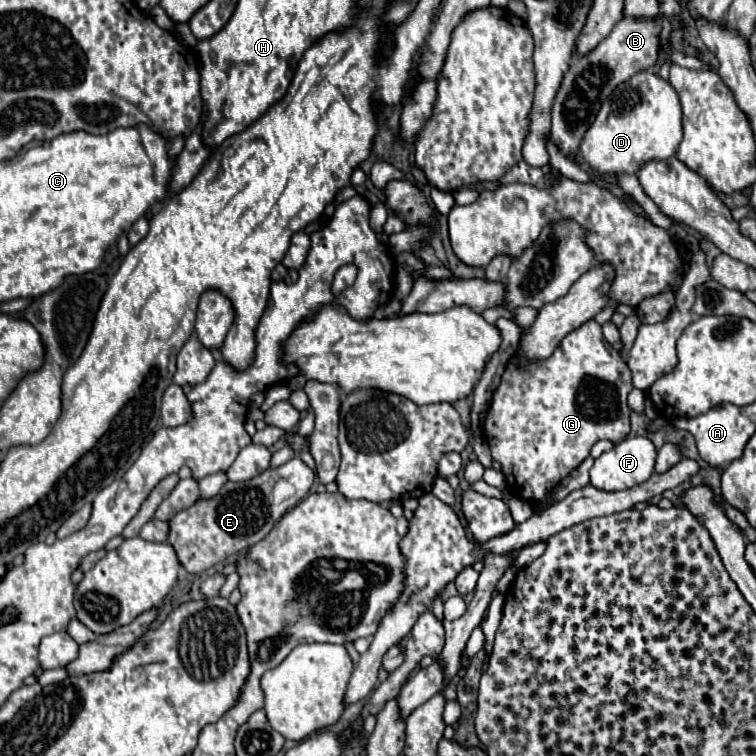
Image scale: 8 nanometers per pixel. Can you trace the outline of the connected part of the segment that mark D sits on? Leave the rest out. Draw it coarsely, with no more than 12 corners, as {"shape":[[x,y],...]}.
{"shape":[[641,71],[603,101],[579,155],[597,175],[671,159],[681,103]]}

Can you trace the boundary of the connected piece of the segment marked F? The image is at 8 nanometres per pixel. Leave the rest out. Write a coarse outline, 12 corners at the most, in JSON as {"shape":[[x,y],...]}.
{"shape":[[627,437],[595,459],[591,485],[623,491],[651,477],[657,449]]}

